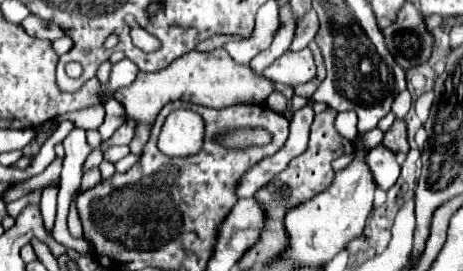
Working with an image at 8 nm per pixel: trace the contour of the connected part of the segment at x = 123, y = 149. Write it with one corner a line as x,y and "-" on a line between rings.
113,145
113,147
107,147
107,151
105,151
105,159
111,161
111,163
117,163
125,155
129,155
129,147
127,145
121,145
121,147

